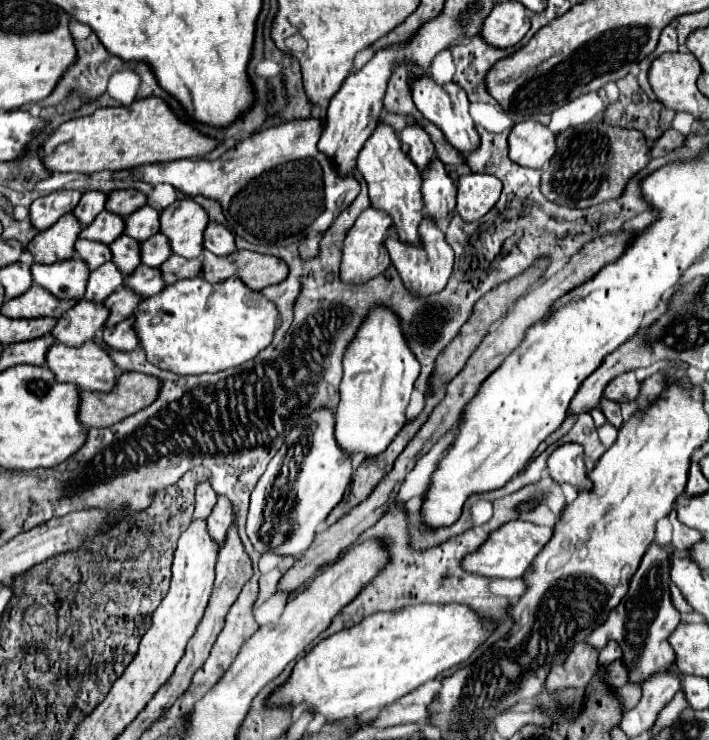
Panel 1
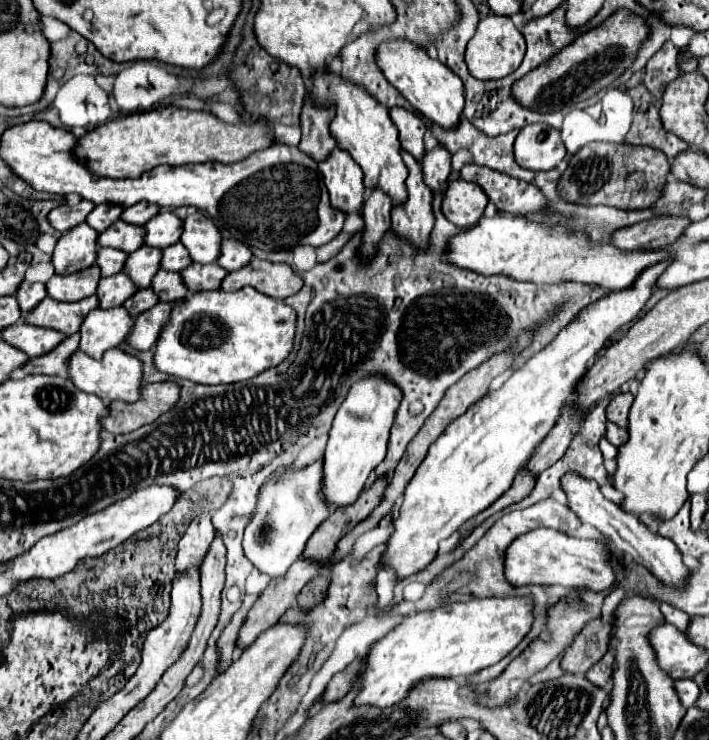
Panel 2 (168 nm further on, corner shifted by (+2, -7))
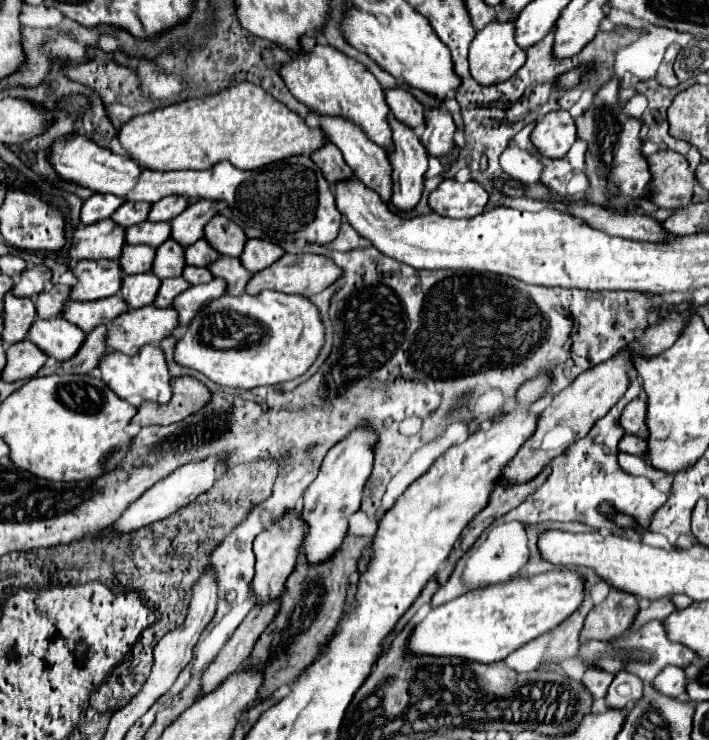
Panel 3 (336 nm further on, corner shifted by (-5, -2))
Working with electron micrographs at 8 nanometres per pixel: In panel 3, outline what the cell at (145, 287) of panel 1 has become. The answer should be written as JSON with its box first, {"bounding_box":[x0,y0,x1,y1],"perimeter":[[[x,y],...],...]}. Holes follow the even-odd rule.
{"bounding_box":[183,266,213,284],"perimeter":[[[187,266],[183,272],[185,280],[189,280],[189,284],[203,284],[203,282],[211,282],[213,274],[209,268],[197,268],[197,266]]]}

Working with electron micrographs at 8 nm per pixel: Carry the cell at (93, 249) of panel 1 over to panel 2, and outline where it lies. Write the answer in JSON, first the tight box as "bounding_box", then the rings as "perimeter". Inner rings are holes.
{"bounding_box":[96,249,126,277],"perimeter":[[[98,249],[96,255],[98,255],[96,257],[96,265],[100,267],[102,277],[110,277],[110,275],[122,271],[126,253],[122,253],[118,249]]]}

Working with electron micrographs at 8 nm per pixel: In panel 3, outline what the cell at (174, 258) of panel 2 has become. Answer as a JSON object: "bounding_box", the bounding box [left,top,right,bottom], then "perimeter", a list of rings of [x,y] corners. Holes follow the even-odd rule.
{"bounding_box":[185,238,219,266],"perimeter":[[[201,238],[193,246],[187,246],[185,258],[187,258],[187,264],[191,266],[209,266],[219,258],[219,252],[213,250],[205,238]]]}

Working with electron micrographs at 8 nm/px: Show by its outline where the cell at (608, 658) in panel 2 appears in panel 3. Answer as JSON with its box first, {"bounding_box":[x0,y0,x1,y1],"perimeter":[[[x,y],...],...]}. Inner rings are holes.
{"bounding_box":[583,668,613,700],"perimeter":[[[589,668],[583,674],[583,686],[591,692],[593,700],[605,698],[607,688],[609,688],[611,682],[613,682],[613,674],[609,674],[609,672],[597,672],[597,668]]]}

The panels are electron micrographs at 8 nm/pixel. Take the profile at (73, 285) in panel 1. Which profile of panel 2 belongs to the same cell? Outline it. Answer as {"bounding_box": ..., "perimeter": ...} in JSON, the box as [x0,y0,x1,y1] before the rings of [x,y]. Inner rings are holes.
{"bounding_box":[46,265,100,301],"perimeter":[[[92,265],[72,275],[52,275],[46,283],[48,297],[56,301],[80,301],[96,293],[100,273],[98,267]]]}

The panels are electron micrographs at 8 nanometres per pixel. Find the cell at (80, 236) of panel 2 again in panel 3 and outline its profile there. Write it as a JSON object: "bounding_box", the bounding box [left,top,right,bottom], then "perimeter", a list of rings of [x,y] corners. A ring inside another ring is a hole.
{"bounding_box":[69,218,125,260],"perimeter":[[[107,218],[75,230],[69,256],[73,260],[119,258],[123,246],[125,246],[125,228]]]}

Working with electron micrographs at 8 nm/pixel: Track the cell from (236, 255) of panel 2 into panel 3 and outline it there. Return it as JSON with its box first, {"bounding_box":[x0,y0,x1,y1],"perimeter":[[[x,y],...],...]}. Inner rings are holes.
{"bounding_box":[241,238,285,272],"perimeter":[[[251,238],[245,244],[245,252],[241,254],[241,262],[245,264],[247,270],[261,272],[263,268],[267,268],[273,262],[277,262],[283,254],[285,254],[285,250],[275,242]]]}

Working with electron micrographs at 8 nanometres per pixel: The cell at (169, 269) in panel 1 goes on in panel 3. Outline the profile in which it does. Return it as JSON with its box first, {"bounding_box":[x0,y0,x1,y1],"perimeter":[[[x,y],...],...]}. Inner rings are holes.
{"bounding_box":[209,256,253,296],"perimeter":[[[221,256],[217,262],[213,262],[209,266],[209,270],[217,276],[217,278],[225,278],[229,288],[227,294],[233,296],[241,296],[245,294],[245,286],[249,284],[249,280],[253,278],[253,272],[249,272],[239,258],[233,256]]]}

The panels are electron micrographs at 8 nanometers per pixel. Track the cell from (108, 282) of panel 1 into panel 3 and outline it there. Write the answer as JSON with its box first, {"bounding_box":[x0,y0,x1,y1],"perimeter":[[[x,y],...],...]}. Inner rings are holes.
{"bounding_box":[121,272,161,308],"perimeter":[[[151,272],[125,276],[123,286],[121,286],[121,296],[131,308],[143,308],[155,302],[159,288],[161,288],[161,280]]]}

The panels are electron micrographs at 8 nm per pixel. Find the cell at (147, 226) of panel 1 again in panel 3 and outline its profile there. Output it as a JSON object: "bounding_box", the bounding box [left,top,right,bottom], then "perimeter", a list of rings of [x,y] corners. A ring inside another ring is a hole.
{"bounding_box":[171,198,219,248],"perimeter":[[[203,198],[199,202],[191,204],[181,216],[177,216],[171,222],[173,238],[185,248],[189,244],[197,242],[199,238],[203,238],[205,226],[217,214],[217,204],[219,204],[217,200],[203,200]]]}

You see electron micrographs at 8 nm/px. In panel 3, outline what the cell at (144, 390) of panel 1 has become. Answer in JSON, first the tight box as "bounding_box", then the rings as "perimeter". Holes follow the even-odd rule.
{"bounding_box":[133,376,211,426],"perimeter":[[[193,376],[173,378],[173,400],[169,404],[145,402],[137,416],[133,418],[135,424],[141,426],[169,426],[185,420],[191,414],[197,414],[211,402],[209,388]]]}

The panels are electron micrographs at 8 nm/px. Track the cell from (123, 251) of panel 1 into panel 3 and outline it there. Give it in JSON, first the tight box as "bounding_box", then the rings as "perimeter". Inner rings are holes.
{"bounding_box":[153,238,185,280],"perimeter":[[[169,238],[161,248],[157,248],[157,256],[153,262],[153,274],[161,280],[181,276],[185,268],[185,248]]]}

